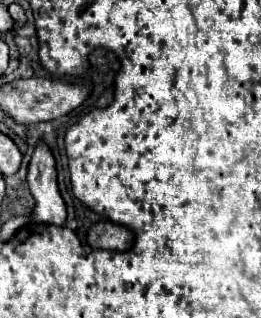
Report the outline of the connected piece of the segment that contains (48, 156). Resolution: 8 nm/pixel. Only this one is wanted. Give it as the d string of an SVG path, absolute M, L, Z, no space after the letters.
M38 143L30 165L28 165L28 187L36 201L30 219L36 223L64 225L66 221L66 205L60 197L56 183L56 167L50 149L44 143Z

